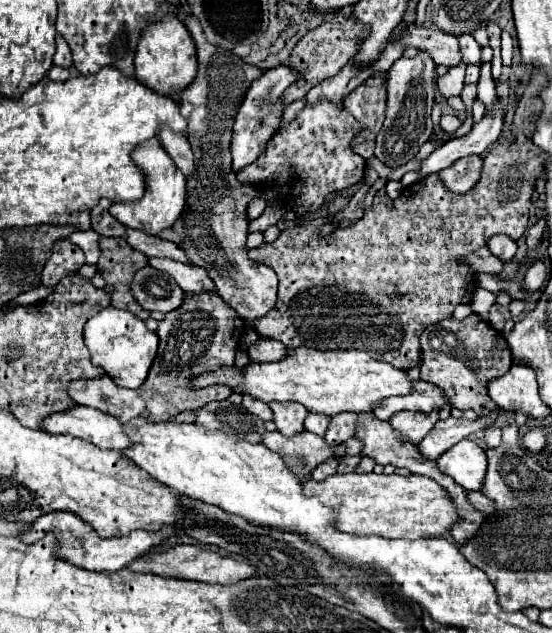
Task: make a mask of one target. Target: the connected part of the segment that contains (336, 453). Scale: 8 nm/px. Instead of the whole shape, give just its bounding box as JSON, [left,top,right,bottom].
[263,432,347,478]

